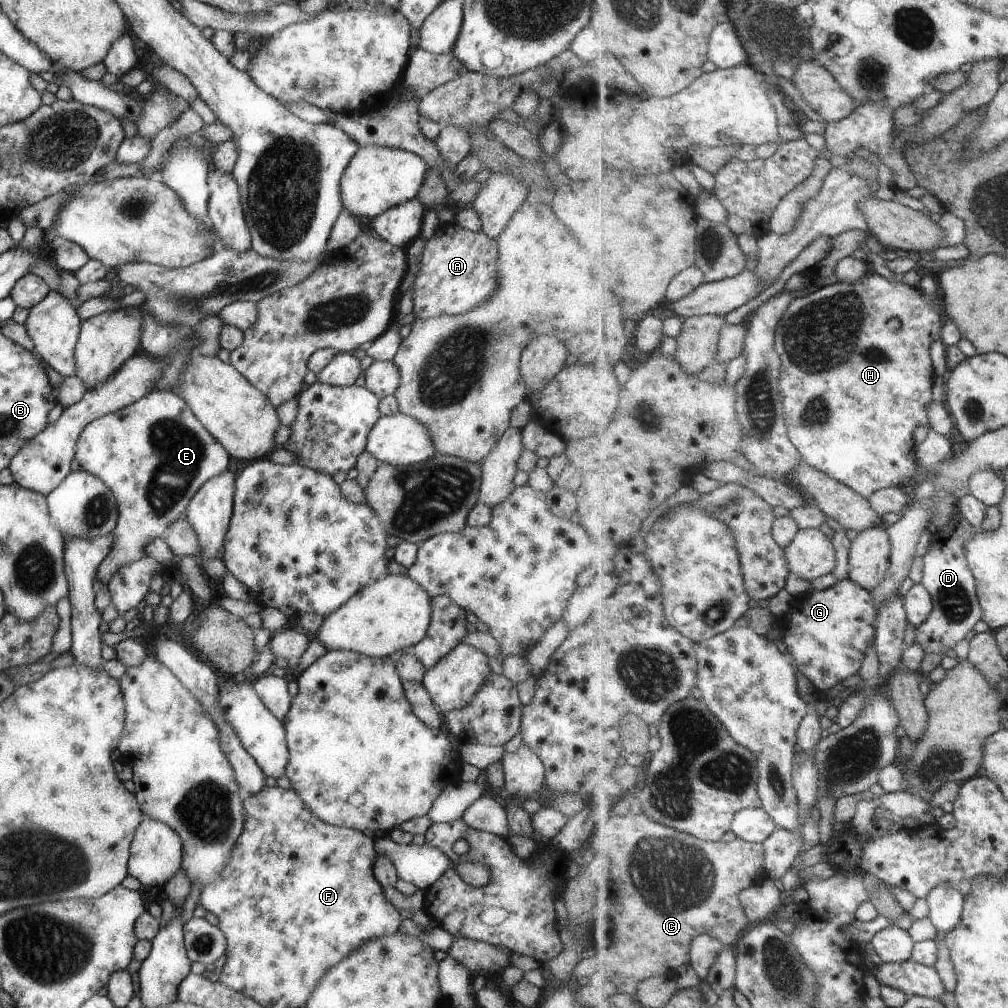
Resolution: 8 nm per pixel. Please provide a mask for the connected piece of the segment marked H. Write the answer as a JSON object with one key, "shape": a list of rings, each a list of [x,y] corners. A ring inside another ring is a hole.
{"shape":[[[872,271],[858,283],[837,282],[827,286],[821,285],[819,290],[812,290],[797,297],[787,309],[786,316],[782,318],[776,333],[776,349],[782,358],[782,391],[790,439],[800,450],[804,461],[851,487],[868,501],[878,490],[894,487],[901,482],[916,478],[920,466],[914,432],[919,425],[930,428],[928,406],[934,401],[931,388],[937,376],[934,364],[931,362],[929,348],[935,341],[942,340],[942,328],[945,321],[942,293],[937,294],[933,299],[928,299],[919,287],[911,287],[904,281],[901,282],[899,276],[897,280],[891,281]]]}

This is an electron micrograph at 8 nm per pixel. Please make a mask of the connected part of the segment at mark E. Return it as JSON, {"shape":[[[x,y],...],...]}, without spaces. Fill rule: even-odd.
{"shape":[[[160,390],[147,393],[145,396],[142,396],[139,400],[132,402],[131,404],[125,405],[120,409],[114,410],[113,412],[104,414],[91,422],[88,422],[77,435],[75,444],[74,444],[74,458],[79,464],[82,471],[92,474],[94,477],[104,482],[104,485],[113,493],[113,496],[116,500],[116,512],[117,518],[116,523],[112,526],[110,535],[111,535],[111,546],[108,550],[107,556],[99,563],[99,566],[96,570],[96,582],[98,586],[102,586],[107,582],[119,569],[140,559],[144,553],[143,548],[153,540],[155,537],[162,538],[164,530],[173,522],[178,519],[185,518],[186,506],[189,502],[189,499],[195,494],[195,491],[205,482],[208,478],[219,474],[219,471],[225,470],[227,464],[229,464],[229,455],[227,451],[205,430],[205,427],[195,418],[195,415],[191,412],[191,409],[187,408],[187,405],[177,394]]]}

